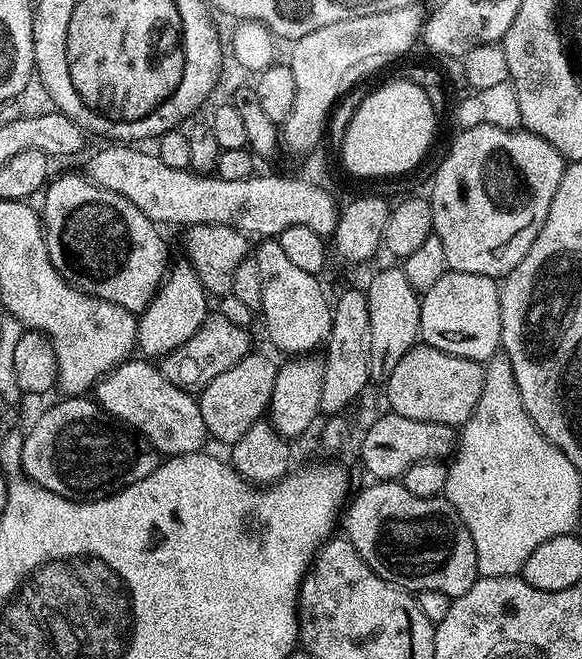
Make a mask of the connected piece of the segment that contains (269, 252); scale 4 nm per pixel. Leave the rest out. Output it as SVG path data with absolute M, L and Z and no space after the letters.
M264 238L257 244L260 245L255 245L254 259L258 262L258 278L262 278L259 311L264 312L264 328L273 346L280 352L289 352L292 358L315 353L312 351L327 341L332 325L332 304L324 297L323 286L313 273L290 262L290 254L286 254L279 239Z

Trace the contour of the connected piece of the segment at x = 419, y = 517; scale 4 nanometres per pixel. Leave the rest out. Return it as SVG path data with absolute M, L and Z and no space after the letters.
M399 479L382 480L369 483L369 485L369 488L362 489L356 497L353 495L350 503L342 512L342 532L344 528L343 535L348 541L350 541L350 543L352 543L356 553L359 554L359 556L361 556L361 558L363 558L363 560L365 560L383 580L387 580L389 584L396 585L397 588L404 589L405 592L411 592L413 594L419 594L421 592L441 592L442 594L446 594L453 598L466 594L466 590L470 590L470 586L474 586L474 582L478 579L474 538L470 538L470 530L466 530L462 518L454 511L451 502L440 496L418 498L414 494L410 494L410 490L406 490L406 486Z

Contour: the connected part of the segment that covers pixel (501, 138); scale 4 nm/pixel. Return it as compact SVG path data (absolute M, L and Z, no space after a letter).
M474 125L457 133L432 184L432 230L442 242L442 250L446 250L451 271L503 278L526 258L534 238L538 238L550 202L554 202L558 182L562 182L566 157L553 144L527 130Z

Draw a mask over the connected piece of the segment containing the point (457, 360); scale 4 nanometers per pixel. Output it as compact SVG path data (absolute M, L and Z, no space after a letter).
M418 342L394 366L386 382L388 404L393 413L418 422L463 426L476 413L482 398L485 365L479 360L451 356L434 346Z

